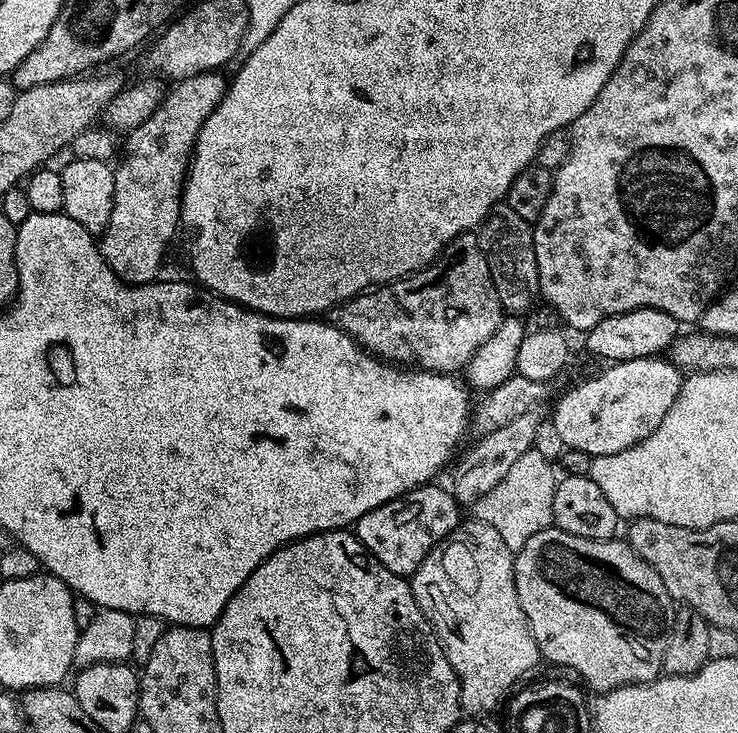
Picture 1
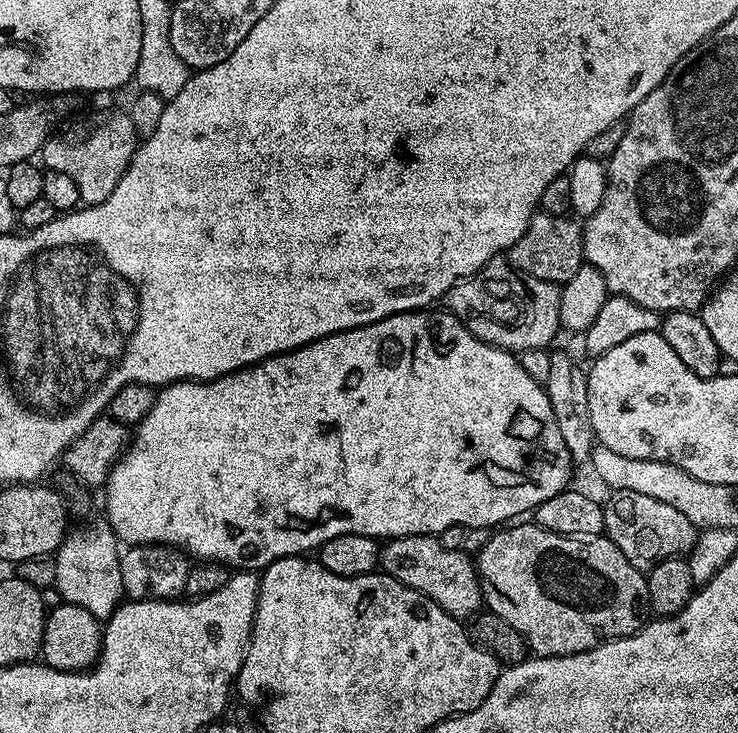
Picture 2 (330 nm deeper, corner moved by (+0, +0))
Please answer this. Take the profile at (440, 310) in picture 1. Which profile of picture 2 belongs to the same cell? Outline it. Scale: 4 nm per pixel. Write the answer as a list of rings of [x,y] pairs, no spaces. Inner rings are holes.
[[[497,258],[480,272],[453,286],[446,297],[446,308],[453,316],[463,320],[468,329],[482,342],[495,348],[504,348],[513,354],[521,354],[535,348],[548,348],[556,336],[556,331],[561,331],[560,294],[561,289],[557,285],[521,272],[507,259]]]

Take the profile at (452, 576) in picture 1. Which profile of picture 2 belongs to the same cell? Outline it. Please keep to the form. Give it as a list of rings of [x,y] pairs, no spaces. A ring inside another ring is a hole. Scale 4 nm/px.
[[[397,536],[389,539],[382,548],[382,568],[398,582],[430,597],[451,616],[472,618],[481,611],[480,575],[476,572],[475,563],[463,551],[446,550],[436,536]]]

